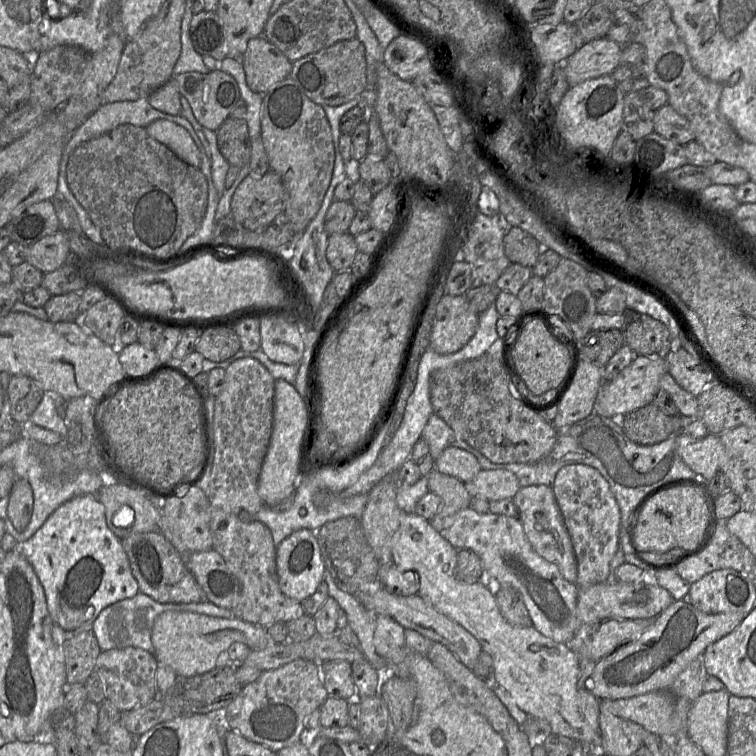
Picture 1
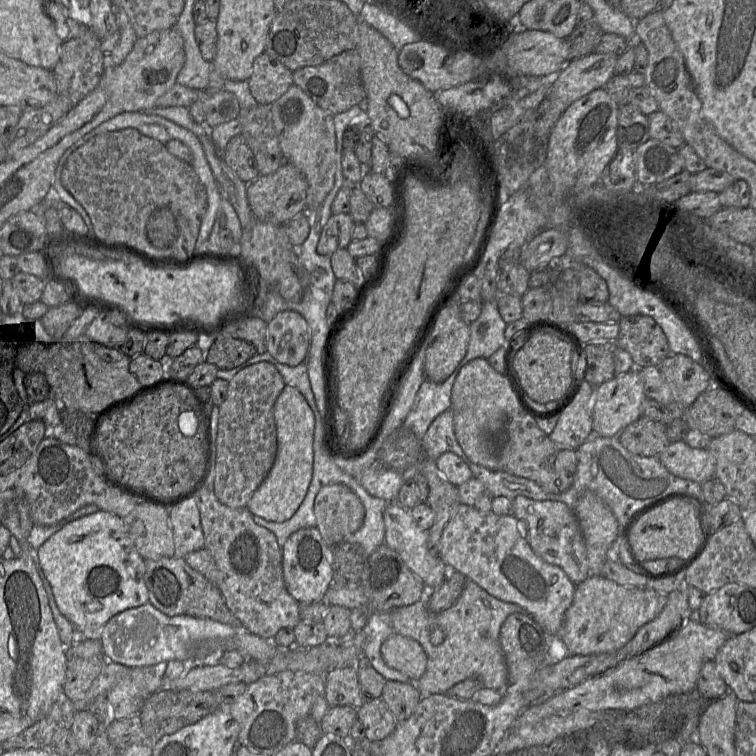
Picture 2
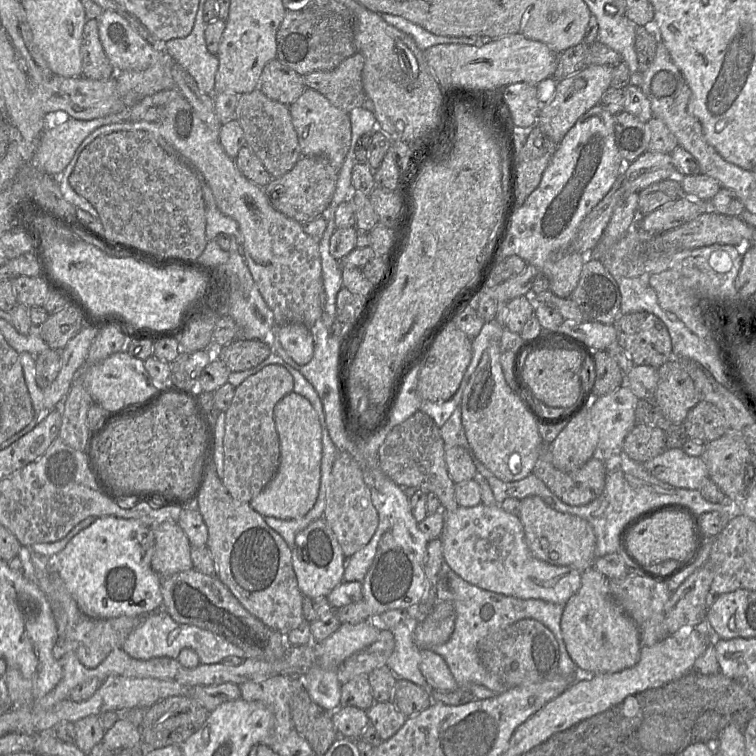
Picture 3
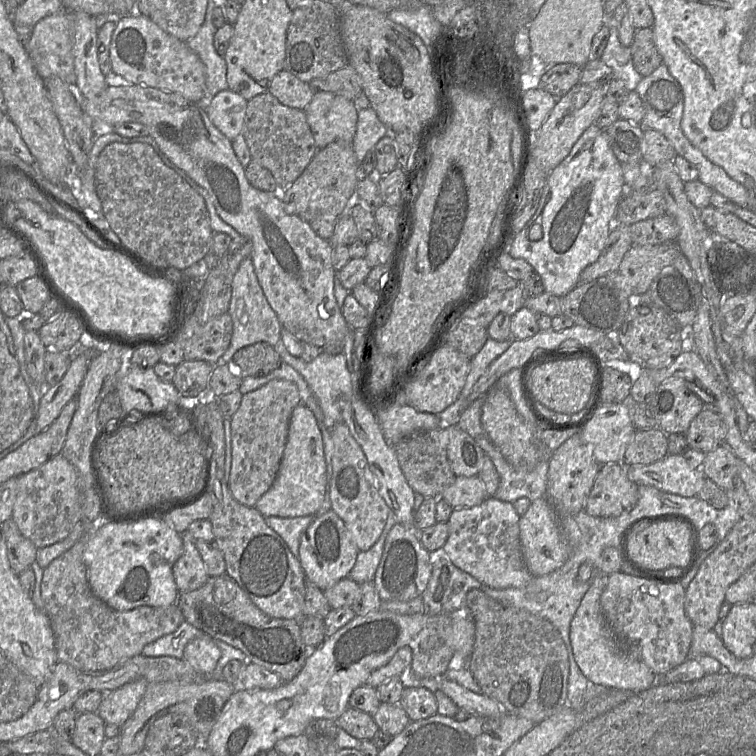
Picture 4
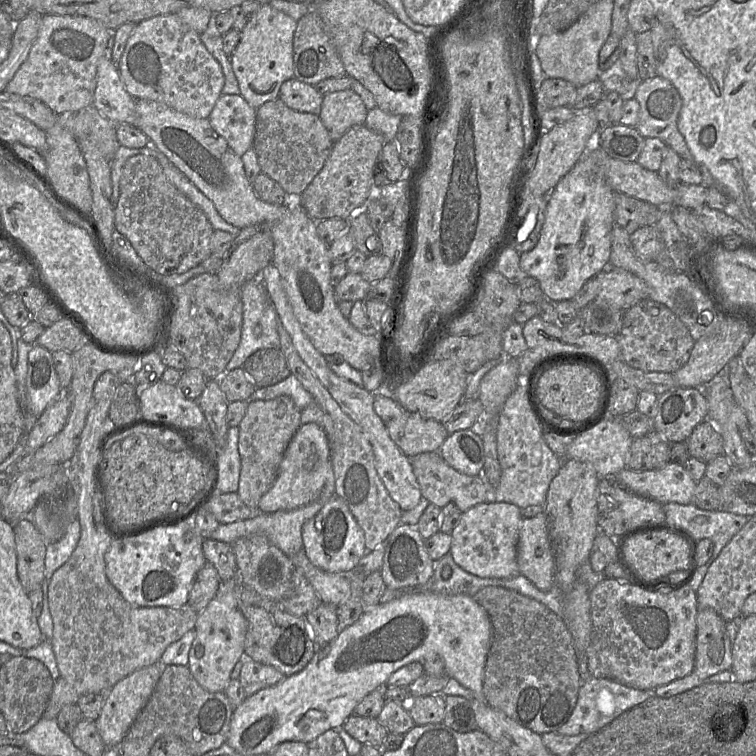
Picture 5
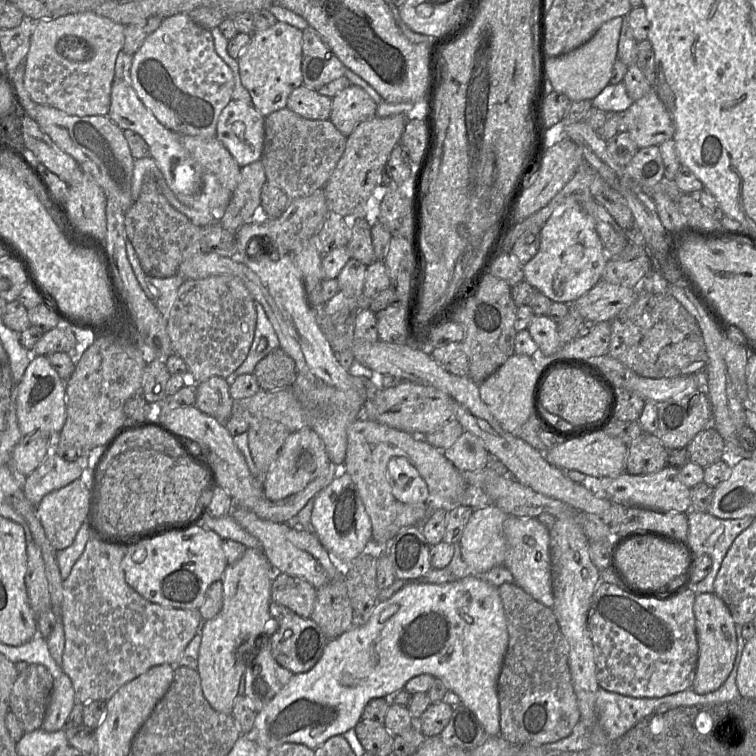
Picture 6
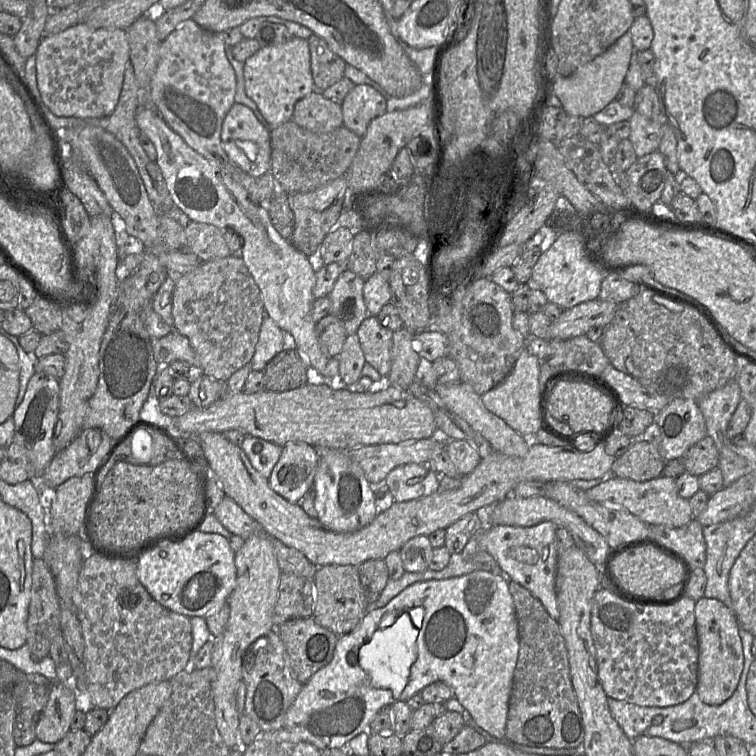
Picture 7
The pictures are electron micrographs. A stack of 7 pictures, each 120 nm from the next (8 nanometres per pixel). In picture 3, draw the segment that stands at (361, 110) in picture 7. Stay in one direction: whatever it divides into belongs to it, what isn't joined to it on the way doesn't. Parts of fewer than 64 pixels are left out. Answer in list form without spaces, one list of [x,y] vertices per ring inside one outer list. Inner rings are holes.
[[[310,88],[289,105],[289,111],[303,157],[326,156],[333,168],[339,172],[351,142],[349,114],[338,109],[321,93]]]

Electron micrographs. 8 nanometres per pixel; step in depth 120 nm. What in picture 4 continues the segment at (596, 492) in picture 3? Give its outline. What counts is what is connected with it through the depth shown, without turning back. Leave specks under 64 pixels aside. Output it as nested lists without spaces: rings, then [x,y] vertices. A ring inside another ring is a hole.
[[[623,463],[600,466],[587,498],[585,511],[595,517],[617,517],[630,511],[639,498],[639,485],[631,481]]]

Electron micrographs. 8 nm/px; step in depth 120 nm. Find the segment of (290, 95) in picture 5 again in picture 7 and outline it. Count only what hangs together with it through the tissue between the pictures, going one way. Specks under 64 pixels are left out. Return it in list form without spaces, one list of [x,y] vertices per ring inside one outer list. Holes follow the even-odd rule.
[[[313,91],[296,102],[292,120],[311,132],[329,132],[343,126],[341,104]]]

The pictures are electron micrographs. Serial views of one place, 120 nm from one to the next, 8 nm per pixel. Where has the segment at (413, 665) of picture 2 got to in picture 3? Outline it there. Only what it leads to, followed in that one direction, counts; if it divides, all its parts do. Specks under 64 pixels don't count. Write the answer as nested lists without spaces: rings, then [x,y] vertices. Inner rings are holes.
[[[420,650],[420,671],[430,690],[455,691],[458,685],[445,660],[431,650]]]

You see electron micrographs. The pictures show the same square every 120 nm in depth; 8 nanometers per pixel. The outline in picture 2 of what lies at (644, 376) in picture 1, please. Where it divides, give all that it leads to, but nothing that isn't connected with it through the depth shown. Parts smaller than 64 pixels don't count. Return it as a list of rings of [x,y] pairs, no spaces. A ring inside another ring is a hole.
[[[634,368],[626,373],[617,374],[611,380],[604,382],[594,390],[592,404],[592,425],[594,435],[618,437],[620,432],[629,424],[642,416],[642,403],[646,398],[644,384],[639,372]]]

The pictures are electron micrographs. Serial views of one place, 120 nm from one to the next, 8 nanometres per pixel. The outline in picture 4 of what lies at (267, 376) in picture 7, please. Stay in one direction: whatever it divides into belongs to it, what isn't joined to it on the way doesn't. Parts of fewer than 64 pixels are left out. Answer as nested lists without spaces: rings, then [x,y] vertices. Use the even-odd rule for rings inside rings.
[[[258,342],[239,349],[228,368],[232,374],[245,377],[261,377],[278,369],[283,363],[280,355],[266,342]]]

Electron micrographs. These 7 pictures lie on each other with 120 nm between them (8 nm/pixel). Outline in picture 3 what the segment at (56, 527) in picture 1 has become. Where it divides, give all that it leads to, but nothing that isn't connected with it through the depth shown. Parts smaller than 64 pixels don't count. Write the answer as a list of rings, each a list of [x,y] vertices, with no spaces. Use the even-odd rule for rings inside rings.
[[[105,516],[96,518],[87,528],[77,533],[67,545],[57,554],[51,556],[49,569],[56,571],[67,590],[76,601],[79,609],[87,616],[99,619],[117,618],[120,616],[144,616],[159,609],[162,609],[163,597],[161,593],[161,577],[151,568],[151,559],[155,551],[155,537],[151,528],[137,520],[117,518],[115,516]]]

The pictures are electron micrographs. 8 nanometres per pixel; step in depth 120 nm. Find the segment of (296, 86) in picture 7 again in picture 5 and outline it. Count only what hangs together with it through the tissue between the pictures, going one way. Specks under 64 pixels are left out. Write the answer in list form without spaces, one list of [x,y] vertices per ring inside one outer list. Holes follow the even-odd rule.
[[[267,3],[262,4],[241,31],[240,41],[230,61],[240,94],[253,108],[278,99],[281,85],[294,78],[293,38],[296,27],[296,20]]]

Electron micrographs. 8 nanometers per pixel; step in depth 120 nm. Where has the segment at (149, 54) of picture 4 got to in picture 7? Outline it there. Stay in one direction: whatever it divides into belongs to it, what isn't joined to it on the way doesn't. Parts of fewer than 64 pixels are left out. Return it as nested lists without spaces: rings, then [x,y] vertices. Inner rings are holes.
[[[188,19],[161,42],[158,64],[149,85],[149,101],[192,149],[231,175],[248,192],[256,178],[233,163],[221,143],[222,122],[235,103],[235,92],[235,72],[219,35]]]

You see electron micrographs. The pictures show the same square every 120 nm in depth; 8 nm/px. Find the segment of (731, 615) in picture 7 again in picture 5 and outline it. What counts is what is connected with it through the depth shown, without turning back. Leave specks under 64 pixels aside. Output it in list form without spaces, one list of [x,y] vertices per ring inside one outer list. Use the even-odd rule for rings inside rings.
[[[699,608],[696,617],[696,650],[694,671],[707,680],[732,668],[732,644],[726,621],[713,609]]]

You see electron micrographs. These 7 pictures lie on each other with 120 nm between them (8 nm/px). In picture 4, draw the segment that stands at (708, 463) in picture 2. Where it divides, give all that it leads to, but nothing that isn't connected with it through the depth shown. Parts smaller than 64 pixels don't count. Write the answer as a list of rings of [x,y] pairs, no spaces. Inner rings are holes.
[[[670,453],[652,464],[626,466],[626,472],[628,478],[638,485],[653,486],[662,491],[684,497],[697,496],[706,478],[702,469],[691,467],[683,455]]]

